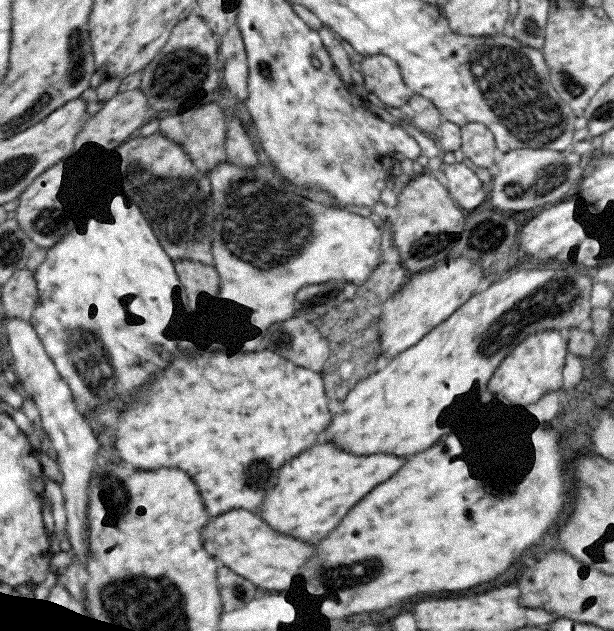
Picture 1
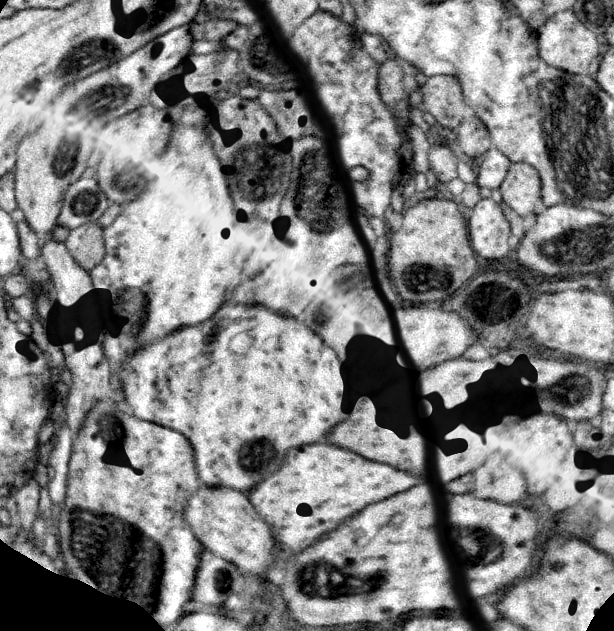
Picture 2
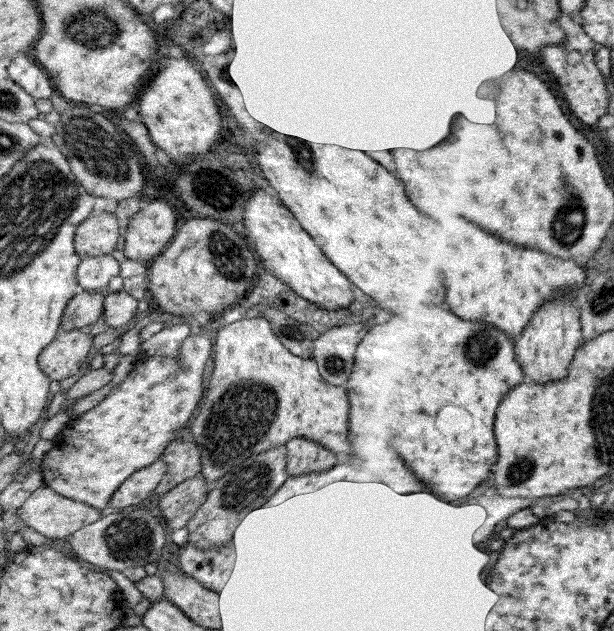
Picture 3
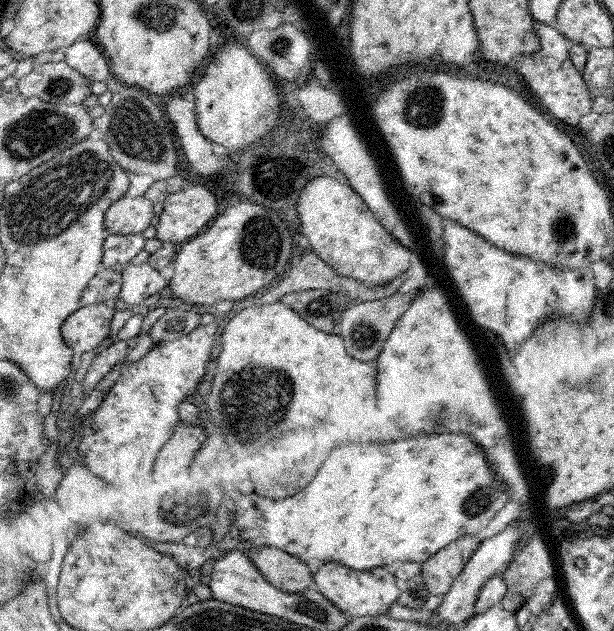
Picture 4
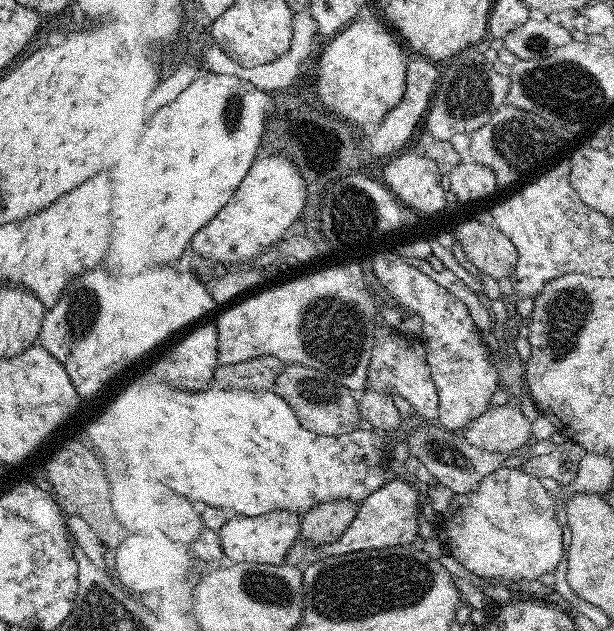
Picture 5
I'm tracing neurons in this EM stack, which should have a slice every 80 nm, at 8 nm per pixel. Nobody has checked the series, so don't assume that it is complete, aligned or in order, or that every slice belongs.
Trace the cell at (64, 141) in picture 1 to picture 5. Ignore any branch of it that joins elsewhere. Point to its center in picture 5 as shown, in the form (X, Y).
(388, 518)

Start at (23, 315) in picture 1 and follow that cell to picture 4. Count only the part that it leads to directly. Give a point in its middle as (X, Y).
(440, 572)

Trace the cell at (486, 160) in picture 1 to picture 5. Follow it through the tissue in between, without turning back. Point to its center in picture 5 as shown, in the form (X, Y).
(468, 182)

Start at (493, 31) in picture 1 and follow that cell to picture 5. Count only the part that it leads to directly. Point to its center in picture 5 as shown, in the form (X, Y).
(595, 179)

